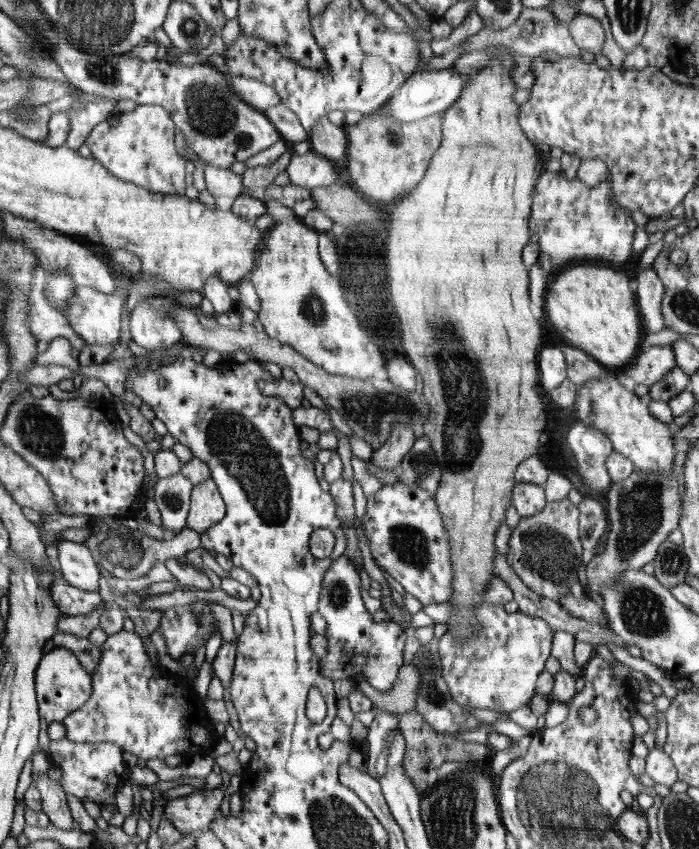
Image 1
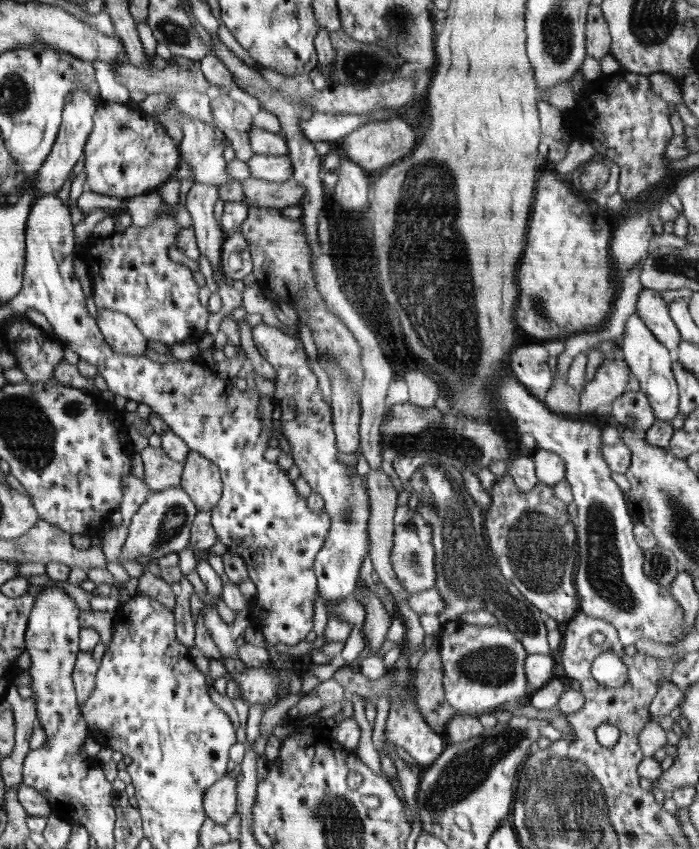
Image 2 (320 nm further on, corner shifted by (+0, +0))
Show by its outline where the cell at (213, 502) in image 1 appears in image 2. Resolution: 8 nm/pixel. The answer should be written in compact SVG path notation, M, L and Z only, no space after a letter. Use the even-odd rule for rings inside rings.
M190 449L183 464L182 489L186 490L198 512L212 510L223 499L219 466Z

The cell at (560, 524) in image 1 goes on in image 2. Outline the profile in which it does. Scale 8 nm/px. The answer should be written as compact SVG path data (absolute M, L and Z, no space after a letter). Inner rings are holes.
M509 475L500 478L489 492L492 496L492 506L484 517L485 539L490 552L496 559L498 568L507 582L514 584L524 595L529 604L556 622L562 623L571 619L579 610L578 592L574 583L574 573L577 568L577 540L575 525L570 522L567 505L564 505L554 493L554 488L539 483L532 493L519 491Z

